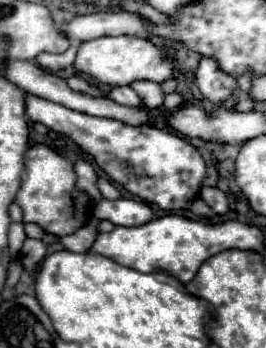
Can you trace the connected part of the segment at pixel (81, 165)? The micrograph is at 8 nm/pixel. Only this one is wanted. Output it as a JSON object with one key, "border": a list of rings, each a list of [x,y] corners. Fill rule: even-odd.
{"border":[[[87,159],[75,161],[75,173],[77,173],[77,187],[85,193],[89,193],[91,201],[97,203],[101,199],[101,193],[97,189],[97,171]]]}

